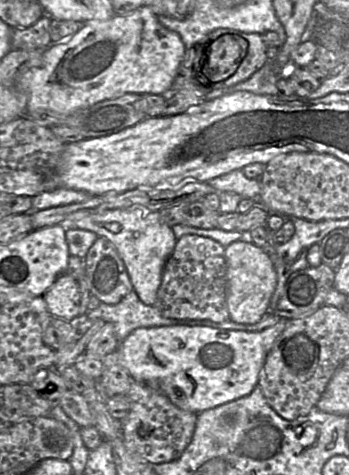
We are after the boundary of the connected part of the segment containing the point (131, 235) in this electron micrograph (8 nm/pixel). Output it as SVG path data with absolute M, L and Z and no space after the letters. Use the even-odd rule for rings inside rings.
M146 208L106 210L73 221L62 221L60 224L65 228L89 230L108 239L122 259L139 299L145 305L155 303L165 264L177 242L172 228L160 219L159 211Z

